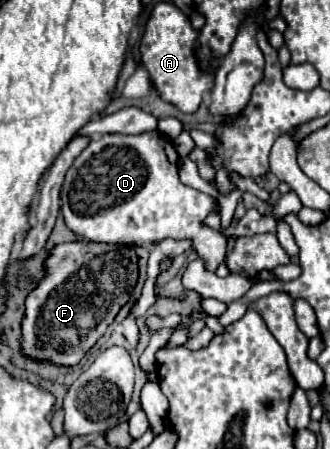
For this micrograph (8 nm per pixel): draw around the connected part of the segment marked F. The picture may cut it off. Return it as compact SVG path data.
M85 239L55 245L45 259L45 275L37 283L37 289L33 289L33 293L29 293L25 299L25 315L21 321L21 353L33 361L75 367L95 345L95 341L103 337L119 309L131 299L139 275L137 261L139 257L135 253L135 245L109 245Z

